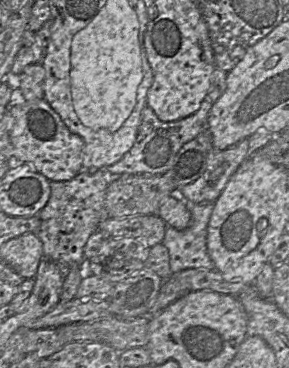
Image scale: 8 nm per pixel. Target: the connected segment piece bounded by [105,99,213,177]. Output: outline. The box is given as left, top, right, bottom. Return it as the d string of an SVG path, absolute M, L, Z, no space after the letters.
M205 99L193 115L172 122L162 122L153 110L146 106L141 113L141 123L134 145L121 160L105 168L106 172L110 177L123 174L160 175L165 173L173 165L173 160L181 147L206 130L212 105L213 102Z

